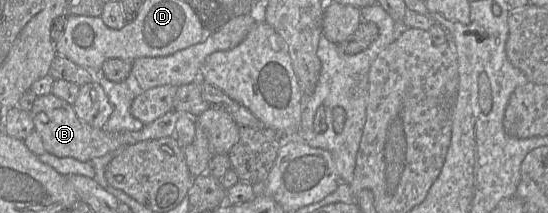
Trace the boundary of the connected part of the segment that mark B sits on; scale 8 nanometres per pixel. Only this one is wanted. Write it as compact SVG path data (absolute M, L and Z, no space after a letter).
M52 93L37 96L30 110L34 130L41 137L44 149L56 157L72 157L87 162L104 156L109 152L120 151L122 148L140 141L159 139L175 135L175 126L181 113L170 110L153 122L144 125L138 131L107 132L94 128L80 120L73 106Z

